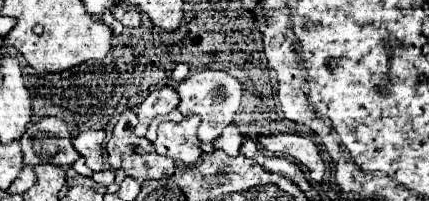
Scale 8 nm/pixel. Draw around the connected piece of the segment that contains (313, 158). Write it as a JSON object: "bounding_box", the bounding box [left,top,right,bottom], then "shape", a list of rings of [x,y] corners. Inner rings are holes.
{"bounding_box":[261,134,323,182],"shape":[[[275,134],[275,136],[267,136],[261,140],[265,144],[265,148],[273,154],[283,154],[283,156],[291,156],[293,160],[297,160],[305,170],[309,170],[311,178],[315,182],[321,182],[323,176],[323,160],[317,152],[317,146],[307,138],[307,136],[297,136],[297,134]]]}

